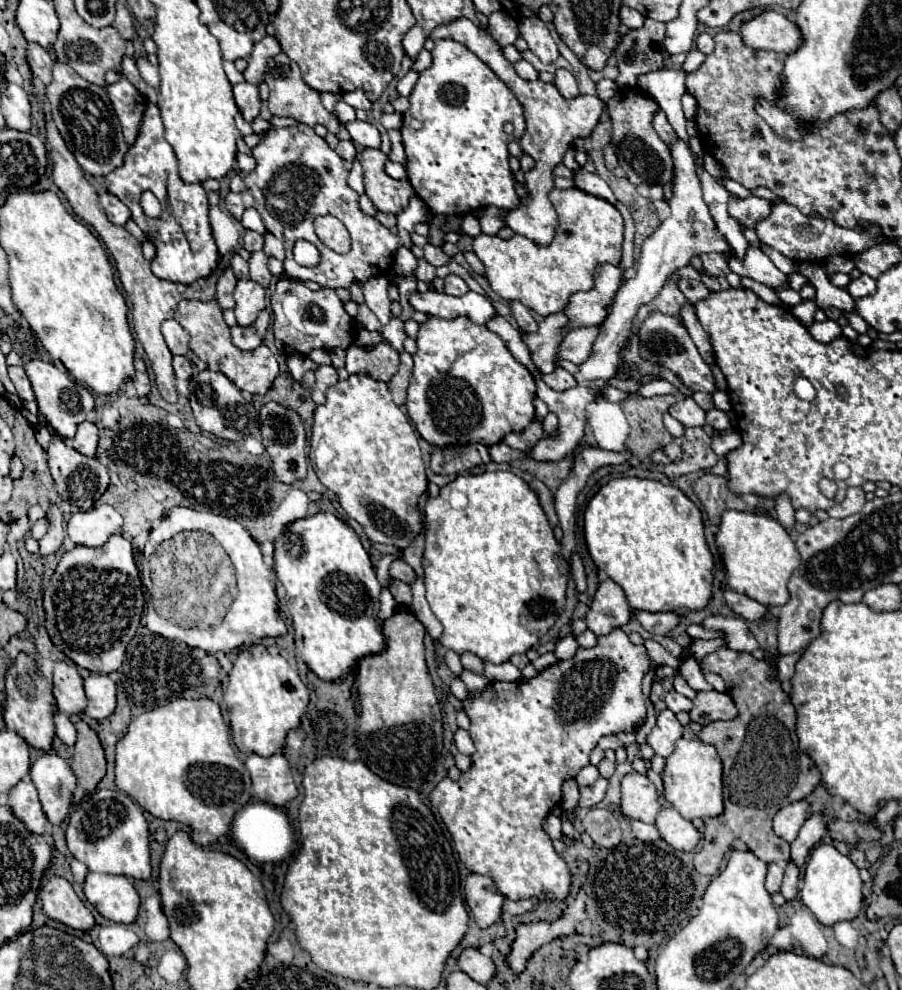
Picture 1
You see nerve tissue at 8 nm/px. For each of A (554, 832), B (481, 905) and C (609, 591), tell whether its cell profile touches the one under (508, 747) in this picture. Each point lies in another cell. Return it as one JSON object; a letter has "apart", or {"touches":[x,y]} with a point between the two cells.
{"A":{"touches":[544,830]},"B":{"touches":[493,880]},"C":{"touches":[610,632]}}

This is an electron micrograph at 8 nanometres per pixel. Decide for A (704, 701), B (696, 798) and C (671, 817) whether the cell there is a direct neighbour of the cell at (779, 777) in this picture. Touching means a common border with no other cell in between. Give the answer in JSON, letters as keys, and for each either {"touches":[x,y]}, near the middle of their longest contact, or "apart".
{"A":{"touches":[729,719]},"B":{"touches":[721,776]},"C":{"touches":[699,845]}}

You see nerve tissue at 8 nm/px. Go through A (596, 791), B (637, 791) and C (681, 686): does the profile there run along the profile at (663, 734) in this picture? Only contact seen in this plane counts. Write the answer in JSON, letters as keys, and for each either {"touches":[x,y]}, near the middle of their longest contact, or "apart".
{"A":"apart","B":"apart","C":"apart"}

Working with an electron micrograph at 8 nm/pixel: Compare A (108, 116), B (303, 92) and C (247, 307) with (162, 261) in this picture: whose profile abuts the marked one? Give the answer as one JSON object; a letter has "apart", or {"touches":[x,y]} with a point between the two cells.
{"A":{"touches":[121,165]},"B":"apart","C":"apart"}

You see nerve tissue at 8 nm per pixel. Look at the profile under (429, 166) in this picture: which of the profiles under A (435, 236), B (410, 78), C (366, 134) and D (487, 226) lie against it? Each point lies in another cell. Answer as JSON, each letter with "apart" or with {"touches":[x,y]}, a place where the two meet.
{"A":{"touches":[447,214]},"B":{"touches":[414,84]},"C":"apart","D":{"touches":[494,205]}}

